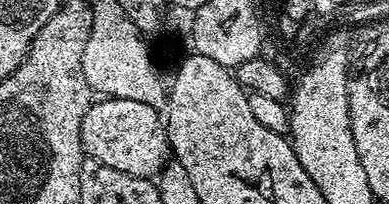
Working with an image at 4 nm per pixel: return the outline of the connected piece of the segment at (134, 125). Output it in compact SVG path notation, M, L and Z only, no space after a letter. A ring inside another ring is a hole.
M104 96L92 100L81 119L79 138L88 158L99 161L105 167L148 179L158 178L168 168L172 156L164 114L154 105L137 103L137 99Z

